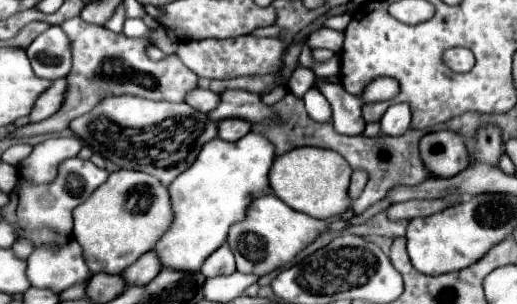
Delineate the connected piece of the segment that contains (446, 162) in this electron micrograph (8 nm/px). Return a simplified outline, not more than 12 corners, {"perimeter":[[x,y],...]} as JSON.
{"perimeter":[[449,129],[421,139],[433,177],[453,177],[469,165],[465,139]]}

